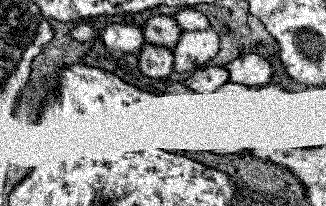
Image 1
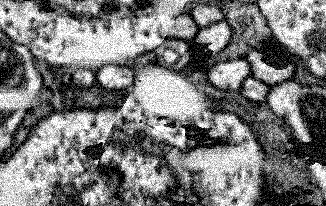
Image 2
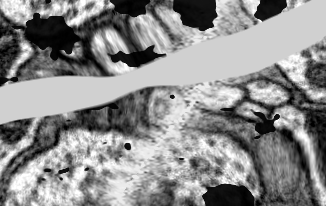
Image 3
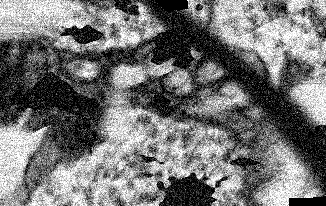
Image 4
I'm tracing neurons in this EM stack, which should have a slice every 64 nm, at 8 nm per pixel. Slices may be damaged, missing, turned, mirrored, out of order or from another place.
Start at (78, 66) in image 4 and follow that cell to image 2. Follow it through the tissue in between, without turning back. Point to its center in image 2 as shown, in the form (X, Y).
(83, 78)

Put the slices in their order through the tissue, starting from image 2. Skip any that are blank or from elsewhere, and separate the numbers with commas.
2, 3, 1, 4

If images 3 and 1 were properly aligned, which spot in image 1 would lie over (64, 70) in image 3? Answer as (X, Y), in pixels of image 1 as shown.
(79, 47)

